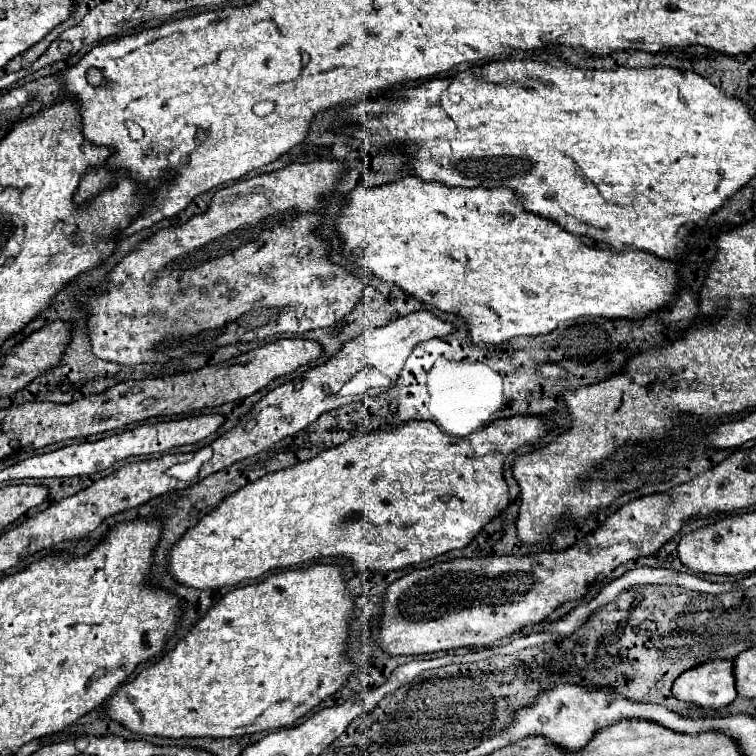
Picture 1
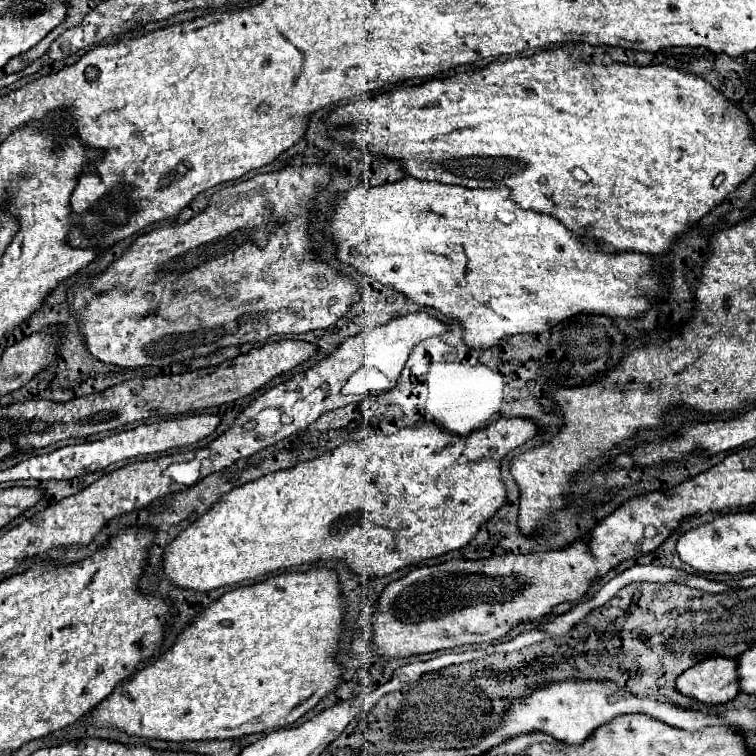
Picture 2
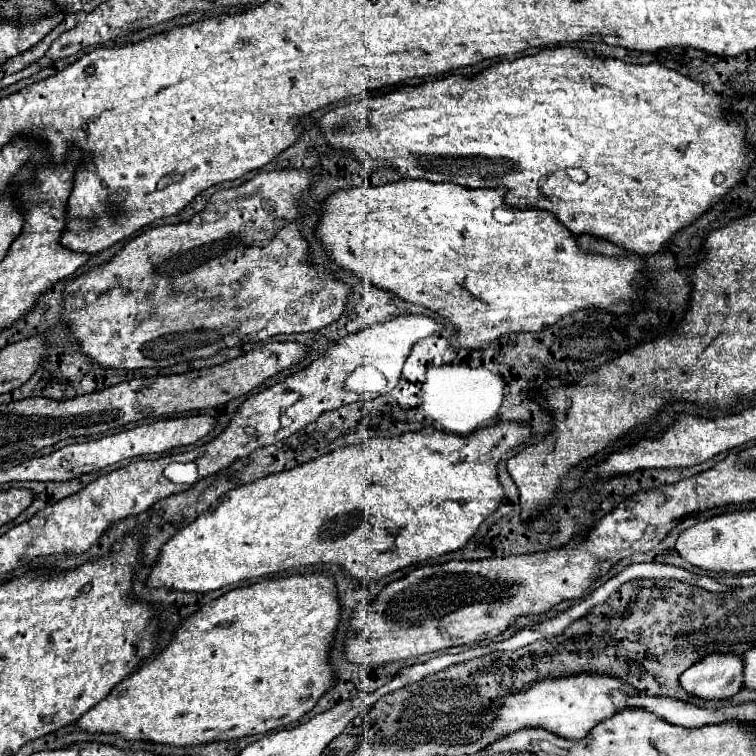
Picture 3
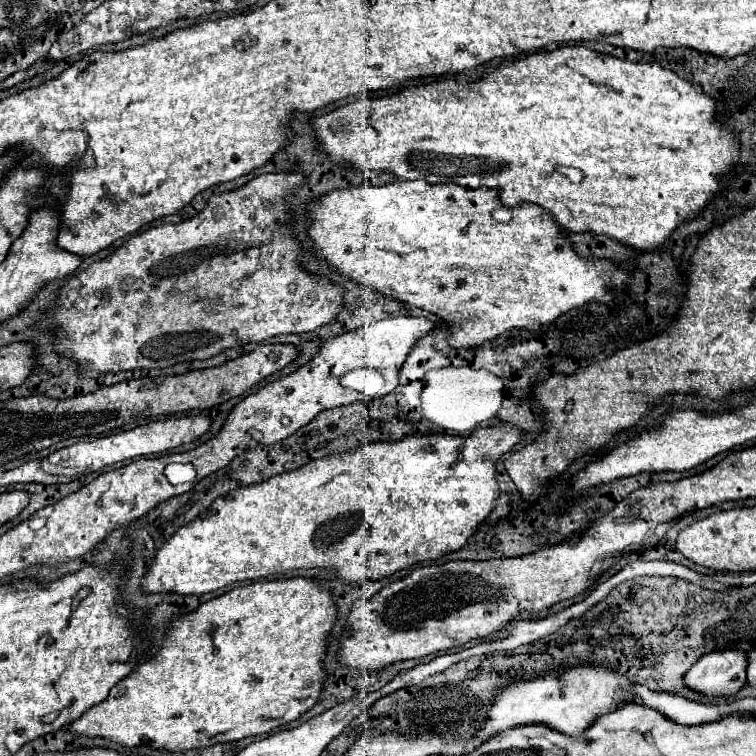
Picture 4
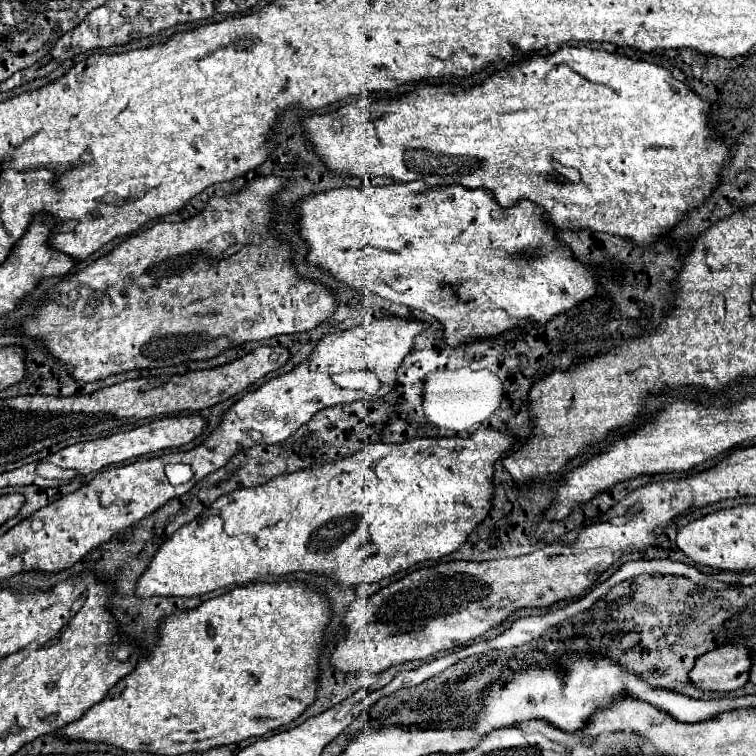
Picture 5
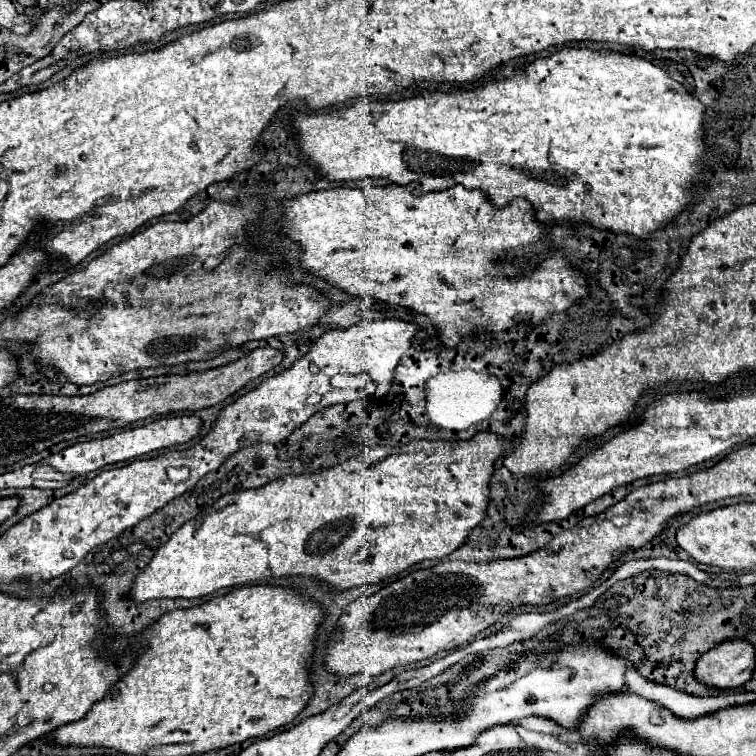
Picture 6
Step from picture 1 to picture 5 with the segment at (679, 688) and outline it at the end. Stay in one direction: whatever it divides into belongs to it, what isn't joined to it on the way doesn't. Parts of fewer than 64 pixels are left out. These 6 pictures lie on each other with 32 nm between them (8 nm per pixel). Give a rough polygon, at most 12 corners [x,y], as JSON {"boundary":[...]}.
{"boundary":[[724,644],[696,660],[690,680],[716,692],[748,682],[752,650]]}

